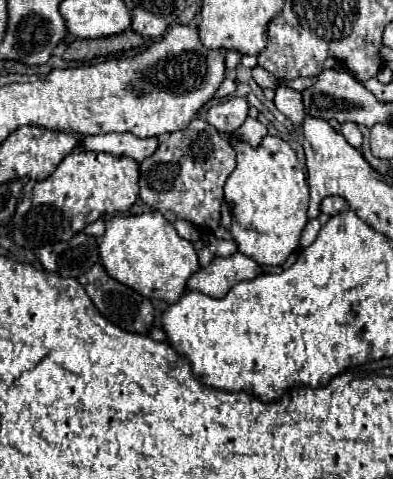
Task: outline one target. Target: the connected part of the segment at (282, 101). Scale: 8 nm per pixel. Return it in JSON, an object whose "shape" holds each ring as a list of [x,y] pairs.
{"shape":[[[279,86],[273,102],[275,102],[277,110],[281,110],[295,126],[299,126],[303,122],[305,114],[303,114],[303,104],[301,104],[301,94],[299,92]]]}

